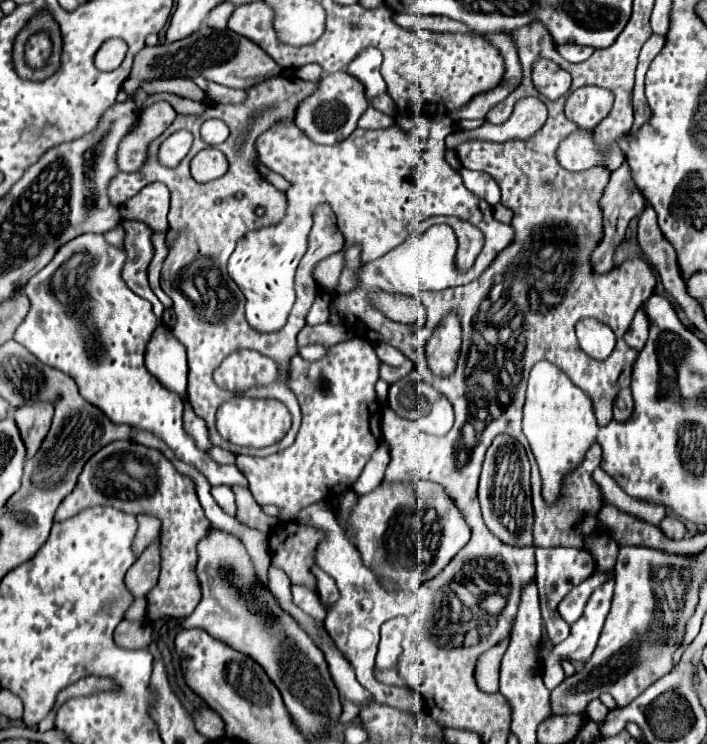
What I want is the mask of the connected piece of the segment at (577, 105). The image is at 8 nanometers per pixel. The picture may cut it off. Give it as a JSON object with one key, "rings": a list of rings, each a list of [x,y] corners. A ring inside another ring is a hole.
{"rings":[[[582,87],[582,89],[572,91],[564,105],[566,117],[570,121],[578,123],[580,129],[590,131],[610,111],[612,99],[608,99],[606,95],[608,95],[608,91],[600,89],[600,87]]]}

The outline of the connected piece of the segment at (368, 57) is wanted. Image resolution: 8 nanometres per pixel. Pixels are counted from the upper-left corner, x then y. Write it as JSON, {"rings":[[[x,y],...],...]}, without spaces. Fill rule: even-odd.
{"rings":[[[374,47],[362,51],[348,67],[348,75],[356,77],[364,89],[366,89],[366,99],[372,101],[374,97],[386,93],[386,83],[380,75],[380,63],[382,63],[382,55],[380,51],[376,51]]]}

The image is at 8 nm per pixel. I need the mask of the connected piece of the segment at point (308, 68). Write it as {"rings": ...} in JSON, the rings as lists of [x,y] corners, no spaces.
{"rings":[[[308,64],[296,71],[296,77],[307,81],[318,82],[321,78],[322,68],[318,64]]]}

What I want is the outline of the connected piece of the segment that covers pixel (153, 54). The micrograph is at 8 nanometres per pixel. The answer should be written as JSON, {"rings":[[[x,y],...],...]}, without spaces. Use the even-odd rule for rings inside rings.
{"rings":[[[202,25],[200,31],[192,33],[188,39],[180,39],[176,43],[166,43],[166,45],[156,45],[156,47],[144,47],[142,51],[136,53],[132,73],[128,81],[124,81],[122,89],[132,95],[140,87],[140,81],[146,79],[168,79],[168,77],[196,77],[202,75],[208,81],[232,87],[232,89],[248,89],[256,85],[262,79],[276,77],[280,75],[280,65],[270,59],[256,43],[250,39],[230,31],[230,29],[212,29]]]}

